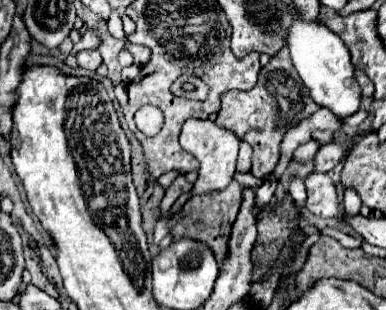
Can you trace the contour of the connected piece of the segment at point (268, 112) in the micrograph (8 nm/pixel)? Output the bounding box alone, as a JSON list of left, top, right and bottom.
[217,48,319,178]

